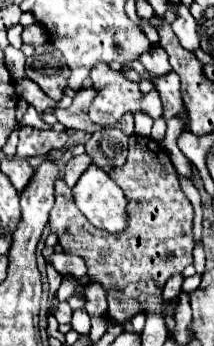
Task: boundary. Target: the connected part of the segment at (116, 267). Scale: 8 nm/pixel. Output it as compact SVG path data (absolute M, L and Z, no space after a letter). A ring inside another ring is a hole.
M132 135L130 137L130 151L128 151L128 161L110 171L108 173L118 187L124 191L126 199L128 199L128 229L114 237L112 241L108 241L108 233L100 231L96 227L92 227L88 223L88 219L74 207L74 201L70 197L70 189L62 187L62 181L56 181L54 189L54 207L50 211L50 231L54 231L58 235L60 245L64 247L66 253L72 255L80 255L86 261L88 267L88 275L90 275L90 283L102 283L102 287L108 293L108 319L114 323L126 323L130 321L136 313L140 311L160 311L162 307L162 287L164 283L180 273L186 265L192 263L192 249L194 249L194 237L192 237L192 219L194 219L194 209L190 205L190 201L186 199L186 195L182 193L180 185L178 185L178 173L168 157L168 153L160 147L160 143L156 143L150 137L140 137L140 135ZM138 303L144 303L144 307L138 307Z

